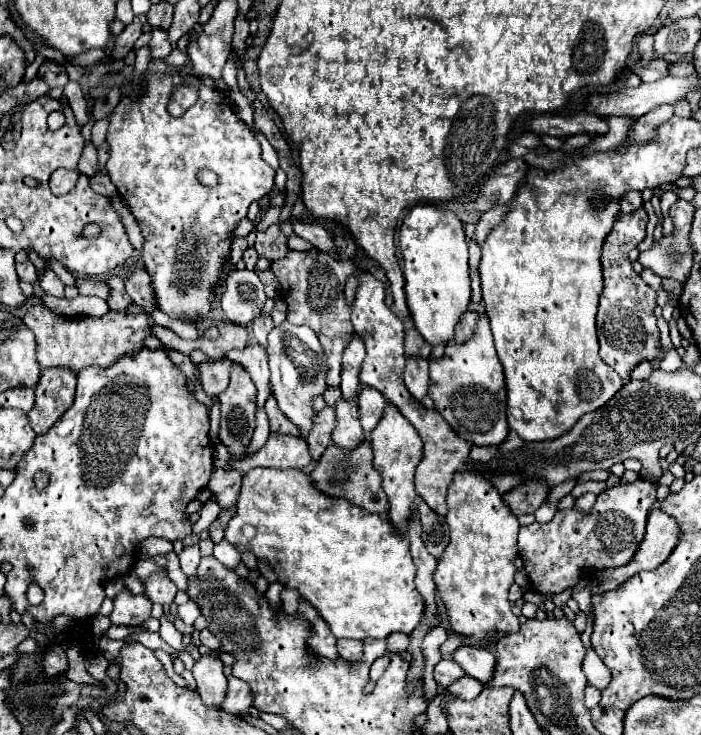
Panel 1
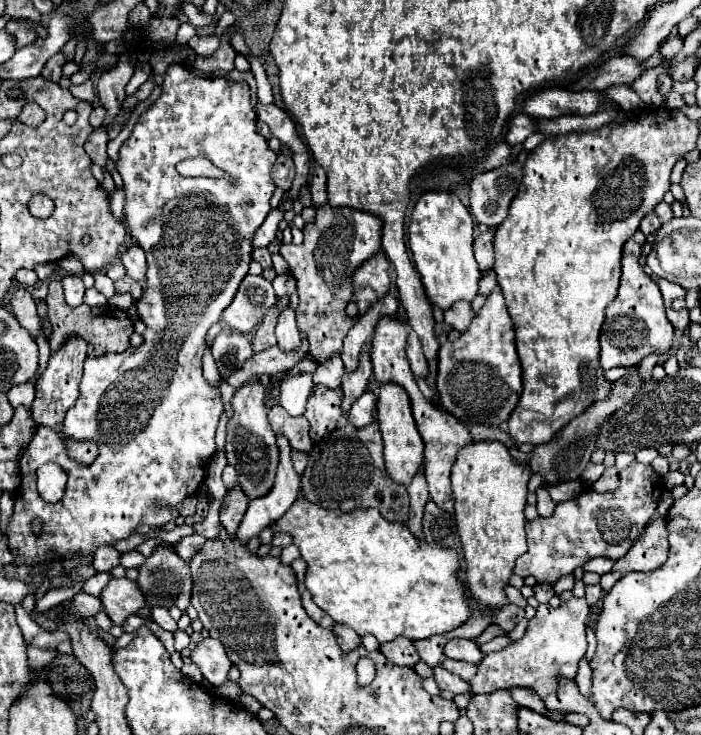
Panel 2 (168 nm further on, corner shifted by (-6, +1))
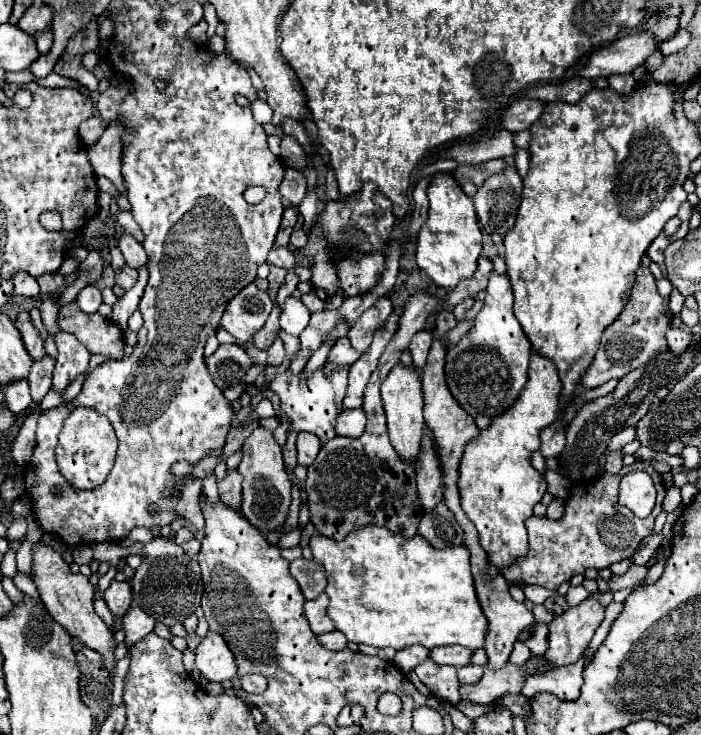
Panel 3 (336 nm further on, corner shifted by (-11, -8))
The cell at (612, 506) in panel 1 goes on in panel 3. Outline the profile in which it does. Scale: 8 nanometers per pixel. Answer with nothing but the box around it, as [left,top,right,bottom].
[501,461,665,591]

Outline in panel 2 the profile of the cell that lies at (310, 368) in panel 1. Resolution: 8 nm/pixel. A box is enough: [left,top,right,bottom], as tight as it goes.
[276,306,300,350]

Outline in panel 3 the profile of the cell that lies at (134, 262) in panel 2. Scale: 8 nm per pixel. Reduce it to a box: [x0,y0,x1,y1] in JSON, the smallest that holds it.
[117,233,147,269]

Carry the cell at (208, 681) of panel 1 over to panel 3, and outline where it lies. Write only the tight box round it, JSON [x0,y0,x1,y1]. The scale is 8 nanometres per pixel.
[195,633,237,683]

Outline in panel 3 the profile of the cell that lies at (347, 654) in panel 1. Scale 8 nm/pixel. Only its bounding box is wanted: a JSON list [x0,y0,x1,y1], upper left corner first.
[317,629,347,651]

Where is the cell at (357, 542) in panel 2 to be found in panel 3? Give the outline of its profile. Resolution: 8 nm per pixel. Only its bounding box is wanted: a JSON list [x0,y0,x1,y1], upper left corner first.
[309,525,487,651]

